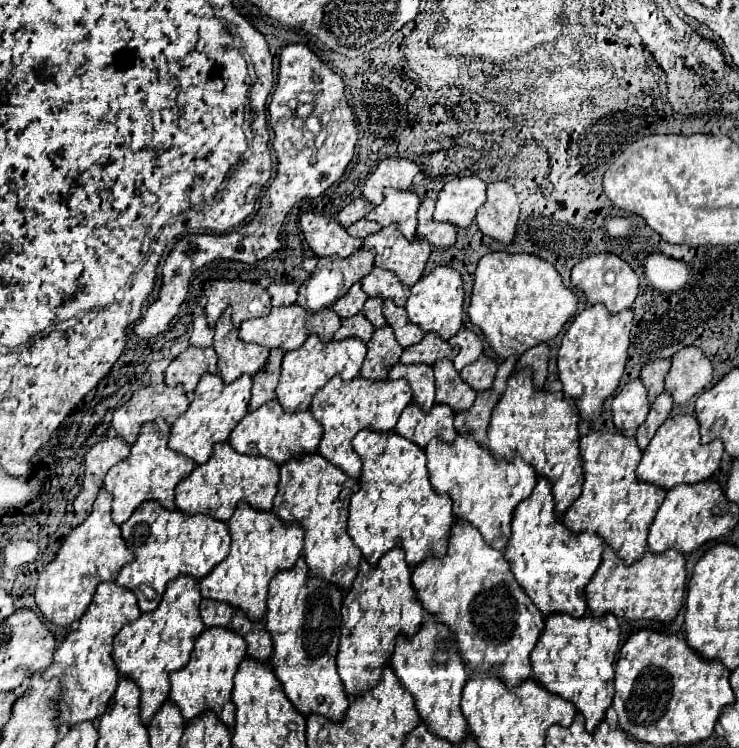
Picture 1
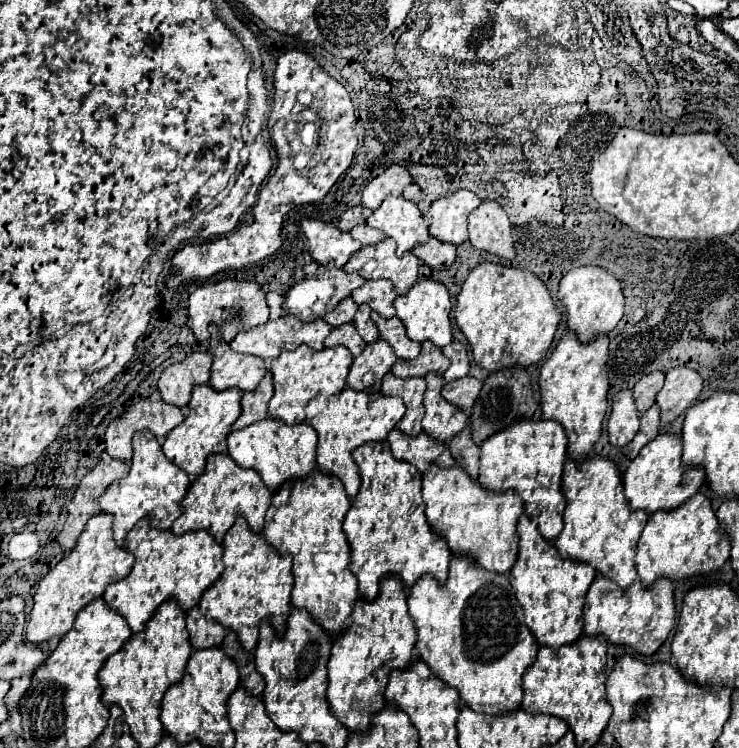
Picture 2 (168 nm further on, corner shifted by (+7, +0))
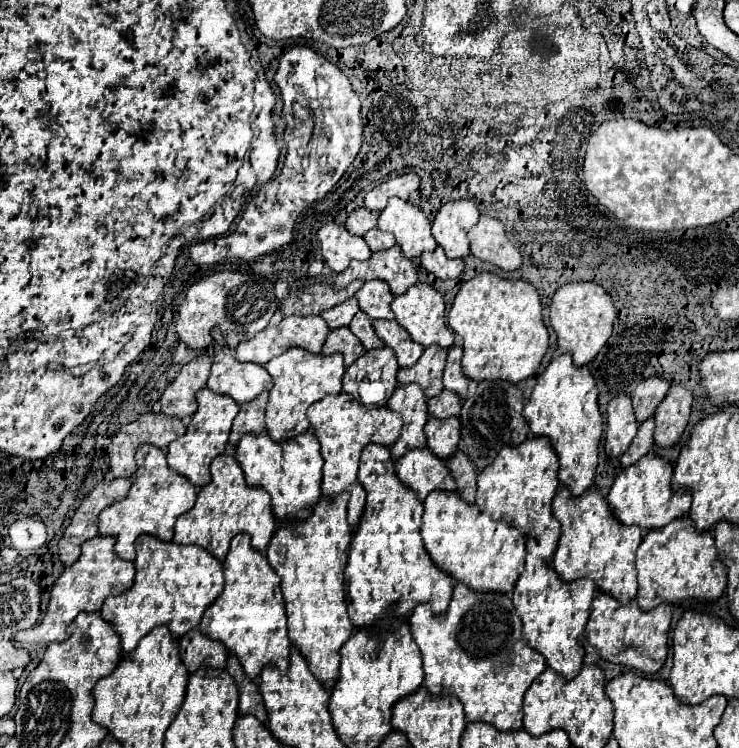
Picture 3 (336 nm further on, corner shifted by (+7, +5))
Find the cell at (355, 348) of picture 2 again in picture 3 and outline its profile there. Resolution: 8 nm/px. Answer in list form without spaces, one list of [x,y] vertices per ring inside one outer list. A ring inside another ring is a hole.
[[[345,327],[331,331],[327,343],[323,345],[323,355],[333,355],[333,353],[341,353],[345,357],[345,365],[349,367],[357,357],[365,353],[365,347],[357,341],[357,337],[349,331],[349,327]]]

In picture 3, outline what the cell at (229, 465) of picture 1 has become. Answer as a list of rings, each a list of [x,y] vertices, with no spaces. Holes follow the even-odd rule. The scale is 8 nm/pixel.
[[[219,455],[213,459],[211,477],[213,481],[199,491],[195,507],[189,513],[185,513],[185,517],[177,519],[173,541],[177,545],[203,547],[215,559],[223,561],[229,551],[231,539],[237,533],[247,533],[251,535],[255,551],[263,553],[275,533],[273,513],[269,513],[269,495],[261,493],[261,489],[249,489],[249,485],[245,485],[241,467],[231,455]]]

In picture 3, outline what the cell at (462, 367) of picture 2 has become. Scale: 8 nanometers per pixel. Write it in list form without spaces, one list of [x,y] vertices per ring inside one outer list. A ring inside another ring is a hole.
[[[451,347],[451,349],[449,349],[447,365],[445,365],[445,371],[443,371],[443,385],[445,385],[445,389],[457,393],[461,401],[465,401],[469,381],[467,381],[467,377],[463,377],[463,373],[461,373],[461,353],[463,353],[463,351],[461,351],[459,347]]]

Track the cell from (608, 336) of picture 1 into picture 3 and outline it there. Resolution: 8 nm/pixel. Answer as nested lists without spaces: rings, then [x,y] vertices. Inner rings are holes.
[[[569,355],[555,357],[543,375],[523,409],[531,437],[547,437],[559,457],[559,481],[573,497],[583,495],[595,481],[597,449],[603,433],[603,417],[597,407],[597,385],[589,367],[577,369]]]

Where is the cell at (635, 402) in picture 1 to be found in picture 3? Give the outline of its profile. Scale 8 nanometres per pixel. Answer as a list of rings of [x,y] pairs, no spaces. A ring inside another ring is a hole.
[[[621,395],[607,405],[607,433],[605,433],[605,453],[609,457],[621,457],[633,437],[637,435],[637,419],[631,407],[631,397]]]

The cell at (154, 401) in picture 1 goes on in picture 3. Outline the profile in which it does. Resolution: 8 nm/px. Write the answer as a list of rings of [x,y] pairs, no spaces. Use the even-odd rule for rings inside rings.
[[[145,413],[137,421],[121,427],[107,449],[111,461],[113,477],[131,477],[137,471],[135,453],[141,445],[149,443],[161,451],[167,451],[167,445],[179,439],[185,433],[185,425],[163,413]]]

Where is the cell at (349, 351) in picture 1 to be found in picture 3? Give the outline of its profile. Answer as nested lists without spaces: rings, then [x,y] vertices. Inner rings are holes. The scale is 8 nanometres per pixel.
[[[289,349],[279,357],[273,357],[265,369],[273,377],[273,389],[269,391],[269,403],[267,403],[267,435],[273,441],[287,441],[291,437],[297,437],[305,431],[311,430],[311,421],[307,419],[307,409],[315,401],[323,399],[323,395],[337,395],[341,393],[341,377],[345,373],[343,355],[313,355],[305,353],[303,349]]]

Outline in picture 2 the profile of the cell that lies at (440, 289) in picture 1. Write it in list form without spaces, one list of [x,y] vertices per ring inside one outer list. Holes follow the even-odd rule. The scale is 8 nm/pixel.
[[[433,278],[417,280],[407,294],[397,296],[395,308],[397,308],[397,318],[405,324],[407,336],[411,340],[417,340],[417,342],[431,340],[439,348],[447,346],[453,340],[453,336],[451,336],[451,318],[449,318],[451,300],[449,300],[447,288],[441,282],[437,282]]]

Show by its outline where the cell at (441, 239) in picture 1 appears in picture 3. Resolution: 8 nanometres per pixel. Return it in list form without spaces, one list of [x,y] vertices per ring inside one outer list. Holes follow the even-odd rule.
[[[437,247],[433,253],[423,253],[421,265],[437,279],[457,279],[465,271],[465,263],[447,259],[441,247]]]

